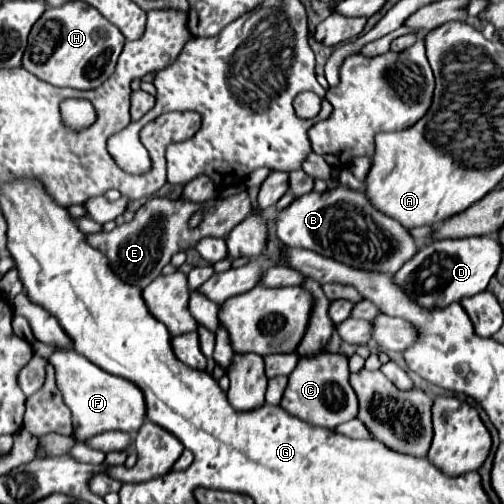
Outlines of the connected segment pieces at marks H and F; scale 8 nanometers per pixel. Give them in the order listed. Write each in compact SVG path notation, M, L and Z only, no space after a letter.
M68 1L62 7L46 9L34 23L24 53L24 67L38 79L56 87L94 89L116 69L126 37L84 1Z
M76 351L52 353L50 361L56 369L56 383L64 395L64 403L72 409L76 441L86 441L88 437L104 431L136 433L140 429L146 419L146 403L142 391L132 381L106 373Z

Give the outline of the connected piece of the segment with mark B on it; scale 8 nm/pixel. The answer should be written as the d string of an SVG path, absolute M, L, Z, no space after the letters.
M336 187L324 193L310 191L300 195L278 213L274 223L276 235L284 245L310 249L324 257L332 257L340 263L368 271L392 275L408 257L412 257L412 253L418 251L414 239L398 221L372 209L364 193L350 187Z

